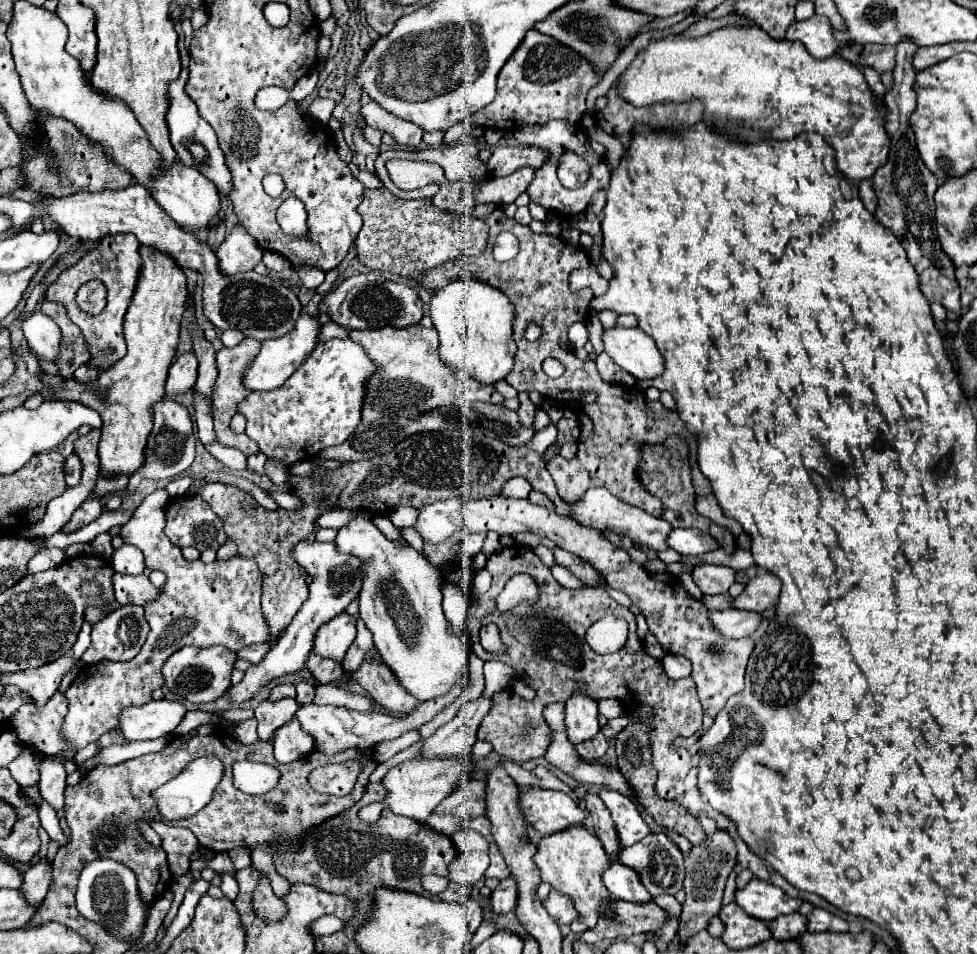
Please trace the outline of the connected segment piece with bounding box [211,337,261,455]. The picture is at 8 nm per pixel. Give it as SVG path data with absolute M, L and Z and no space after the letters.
M245 337L237 347L223 347L215 359L217 359L217 381L215 381L215 389L213 389L213 395L211 395L211 401L213 401L213 419L215 419L215 435L217 435L217 441L221 445L227 445L227 447L235 447L235 449L241 449L245 455L253 455L259 451L259 447L255 445L255 441L247 439L247 435L235 435L229 427L231 423L231 417L233 413L237 411L237 405L249 395L249 391L243 387L243 373L247 369L247 365L253 361L253 357L259 353L259 347L261 343L251 339L251 337Z

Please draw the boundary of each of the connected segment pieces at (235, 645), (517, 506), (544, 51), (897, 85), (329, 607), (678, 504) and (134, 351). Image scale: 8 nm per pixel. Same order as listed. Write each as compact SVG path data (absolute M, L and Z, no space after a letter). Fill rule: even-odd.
M155 491L151 495L147 495L141 505L133 511L131 519L121 527L121 537L125 543L135 545L137 549L143 551L145 555L145 565L149 569L159 569L167 575L167 583L163 587L161 597L155 603L145 605L145 619L151 627L147 641L141 649L139 655L135 655L131 661L123 661L123 663L113 663L113 661L101 661L97 665L87 665L83 667L75 681L71 683L71 687L67 689L65 697L69 699L69 711L65 715L63 721L63 737L67 737L67 743L71 745L71 749L67 749L67 753L57 753L51 757L45 757L39 765L41 771L41 779L39 779L39 789L43 799L55 809L61 811L63 809L63 791L65 791L65 761L69 757L73 757L81 747L97 741L107 729L113 729L113 717L119 715L119 711L127 705L145 705L151 701L151 691L163 687L163 677L161 677L161 667L163 663L169 659L169 655L173 655L177 649L185 647L185 645L193 645L193 647L211 647L211 645L223 645L231 651L239 651L247 645L267 642L269 640L269 628L263 613L261 613L261 573L259 567L255 565L255 561L251 559L241 559L241 557L233 557L227 561L213 561L213 563L203 563L201 559L197 561L187 561L181 555L181 549L177 545L171 545L171 541L165 537L163 527L165 527L165 505L167 505L169 495L165 491Z
M489 497L489 499L447 499L437 501L431 505L425 505L419 511L417 519L417 533L421 535L423 543L435 545L447 541L457 531L465 533L489 533L495 531L497 535L517 535L521 531L535 533L539 537L547 537L557 543L557 547L567 549L569 553L575 553L577 557L591 563L607 581L611 589L623 591L633 605L637 605L647 619L649 631L657 637L657 643L667 653L679 653L687 657L693 665L691 677L699 691L699 701L703 705L705 715L711 719L717 717L717 713L723 709L723 703L731 695L737 695L743 691L743 677L747 659L753 651L753 641L749 637L745 639L723 639L715 629L711 629L707 607L693 599L681 585L679 577L671 573L647 573L643 565L633 561L629 553L621 547L615 547L609 543L603 533L597 529L587 529L573 519L561 517L551 509L545 509L541 505L533 505L527 499L507 499L507 497Z
M535 29L527 33L519 49L509 57L497 77L497 95L491 105L471 115L473 127L483 129L519 129L525 125L543 125L553 119L565 119L579 123L585 111L585 97L591 87L601 81L595 67L573 53L567 45L561 45L549 35Z
M901 41L897 45L897 63L893 69L893 87L885 95L885 107L887 107L887 119L885 129L891 137L891 149L889 149L889 161L877 169L871 183L875 189L875 195L879 199L875 219L885 225L905 247L909 263L915 267L915 273L919 275L919 289L921 293L933 303L939 301L947 311L959 311L959 283L955 279L955 265L953 261L943 253L937 229L935 229L935 201L933 195L937 191L937 177L923 165L923 159L917 153L915 147L915 135L909 127L909 117L915 111L917 95L911 89L915 81L915 69L911 65L911 57L917 51L917 47L911 41Z
M299 541L293 549L293 557L299 565L303 565L307 569L307 573L313 577L311 587L309 587L309 599L303 603L303 607L297 611L297 615L293 617L291 625L285 629L285 633L277 639L277 643L273 645L273 649L263 657L263 661L259 661L259 665L251 665L245 671L245 677L237 683L231 685L227 691L227 697L231 703L239 705L243 701L253 699L265 685L287 677L287 675L295 675L305 667L305 661L311 653L311 645L313 645L313 637L315 631L331 621L333 617L341 615L345 611L345 607L359 597L361 591L361 583L363 583L363 575L361 575L361 567L363 561L355 555L347 555L347 553L339 553L335 549L335 543L319 543L319 541Z
M669 437L663 445L649 445L649 457L647 457L647 445L641 447L641 461L639 461L639 481L643 481L645 489L659 497L663 501L663 513L661 519L669 521L673 527L695 527L703 533L709 533L715 537L727 553L735 551L735 537L725 529L709 521L707 517L701 517L695 511L695 489L691 483L691 469L687 461L687 447L679 437Z
M155 251L155 257L147 257L147 253L141 253L143 257L143 273L139 273L139 287L135 287L135 297L125 313L125 323L123 323L123 333L127 341L127 355L123 361L113 365L111 369L99 373L97 381L89 383L79 383L75 379L65 381L63 389L55 389L59 399L71 399L79 401L91 409L95 409L101 419L103 419L103 429L101 429L101 441L99 441L99 459L101 459L101 477L117 477L117 475L131 475L143 465L143 447L147 445L147 437L153 427L151 419L151 407L163 399L165 395L165 379L167 379L167 369L175 357L175 347L179 341L179 325L181 317L185 311L185 301L187 301L187 283L185 275L175 265L175 259L167 257L165 253Z

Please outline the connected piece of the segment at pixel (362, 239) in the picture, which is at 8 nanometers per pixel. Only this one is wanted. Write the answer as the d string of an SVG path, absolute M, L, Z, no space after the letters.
M385 187L365 189L359 213L363 217L363 229L355 241L359 261L369 269L397 273L405 279L421 277L427 269L461 255L481 255L489 237L489 227L477 217L441 211L431 199L399 199Z

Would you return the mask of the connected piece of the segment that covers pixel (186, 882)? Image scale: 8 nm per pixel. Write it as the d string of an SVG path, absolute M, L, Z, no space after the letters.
M188 872L187 874L176 878L174 883L172 884L171 889L174 893L174 899L171 904L171 909L169 910L162 924L165 928L169 927L169 925L176 917L179 906L184 899L185 892L192 884L192 882L193 879L191 877L191 874Z

